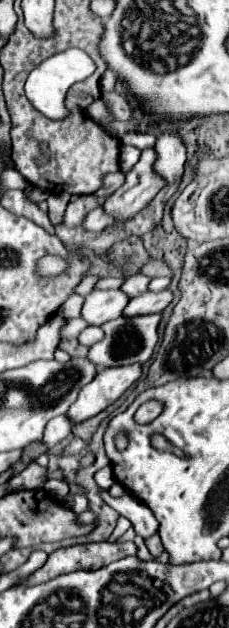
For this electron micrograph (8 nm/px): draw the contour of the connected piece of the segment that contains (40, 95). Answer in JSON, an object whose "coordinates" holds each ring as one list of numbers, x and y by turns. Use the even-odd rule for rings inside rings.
{"coordinates":[[76,48,64,50,60,54,50,56,48,60,44,60,36,70,29,74,24,86,26,97,44,116,62,118,62,116,66,116,66,104,64,104,66,92,76,82,86,80,92,72,94,72,94,62,82,50,76,50]]}

